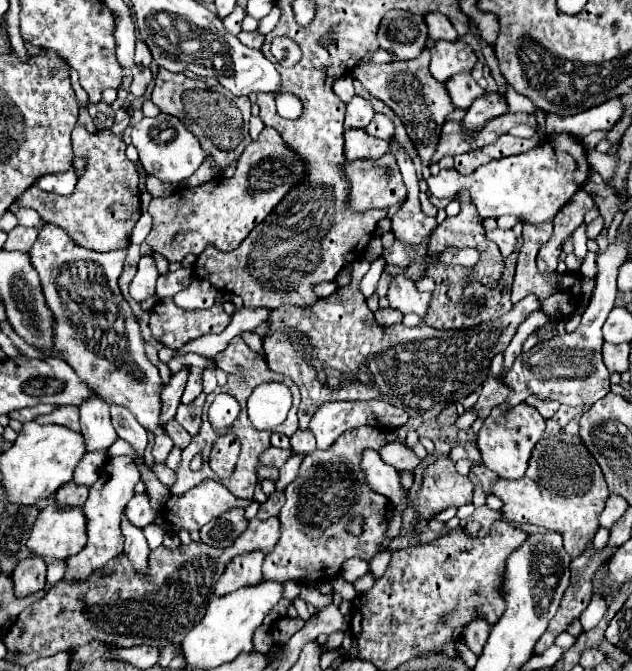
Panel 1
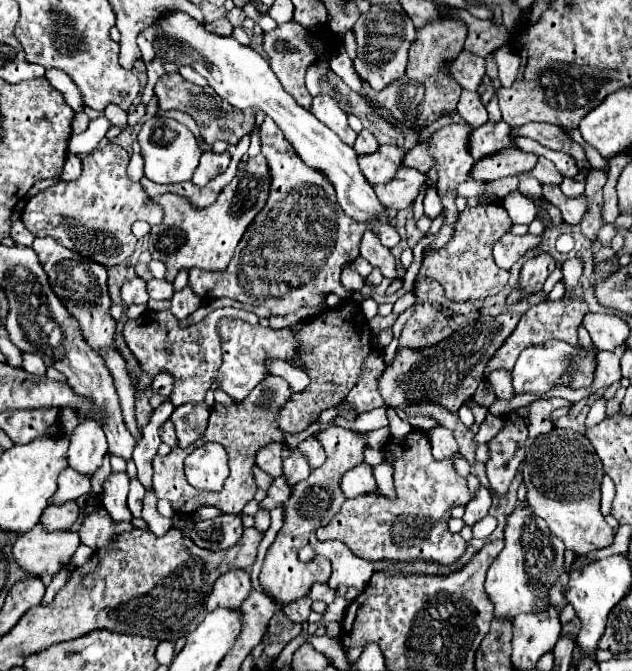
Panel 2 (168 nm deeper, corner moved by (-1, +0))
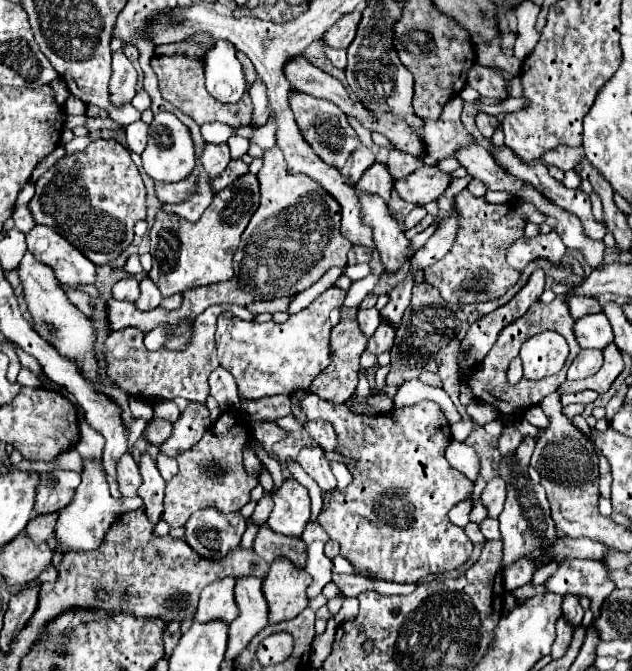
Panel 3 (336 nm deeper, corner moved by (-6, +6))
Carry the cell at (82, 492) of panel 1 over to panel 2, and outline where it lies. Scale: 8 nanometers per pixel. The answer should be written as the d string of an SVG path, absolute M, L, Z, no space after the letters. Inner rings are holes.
M73 500L65 502L63 506L47 506L41 516L41 524L47 530L61 530L69 528L77 518L79 518L79 504Z

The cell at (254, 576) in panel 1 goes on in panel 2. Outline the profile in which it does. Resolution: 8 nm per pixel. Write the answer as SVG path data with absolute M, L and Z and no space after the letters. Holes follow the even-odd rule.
M229 570L217 578L209 594L207 608L209 610L215 610L219 606L237 608L247 598L247 594L251 594L251 590L253 586L251 586L251 576L247 570Z

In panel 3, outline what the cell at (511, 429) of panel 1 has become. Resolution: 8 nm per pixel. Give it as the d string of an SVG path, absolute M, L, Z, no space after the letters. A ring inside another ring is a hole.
M496 476L494 480L490 480L480 496L480 502L486 506L488 516L490 518L498 518L502 508L504 508L504 500L506 500L506 486L504 482Z

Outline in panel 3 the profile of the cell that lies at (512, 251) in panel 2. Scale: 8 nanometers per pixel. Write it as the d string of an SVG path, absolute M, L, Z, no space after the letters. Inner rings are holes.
M552 230L550 234L540 234L536 238L520 238L508 250L508 264L516 270L522 270L532 260L548 260L556 266L564 266L566 246L560 236Z

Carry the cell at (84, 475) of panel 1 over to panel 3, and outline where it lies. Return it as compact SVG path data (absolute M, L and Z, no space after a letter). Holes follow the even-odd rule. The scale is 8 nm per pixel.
M68 470L42 472L34 502L34 512L36 514L58 512L72 500L78 484L80 484L78 472L68 472Z

